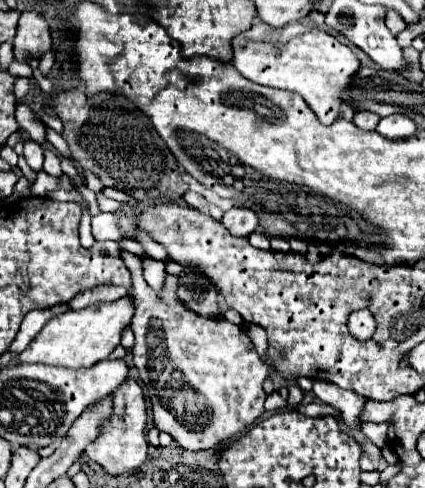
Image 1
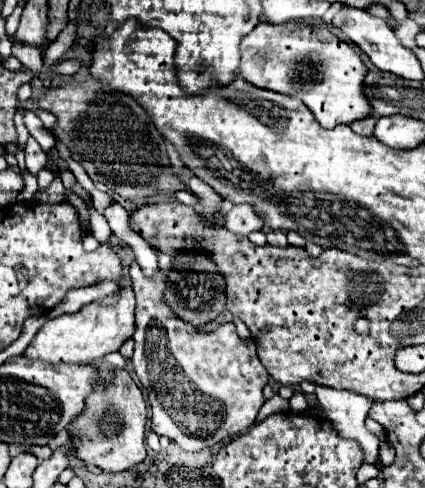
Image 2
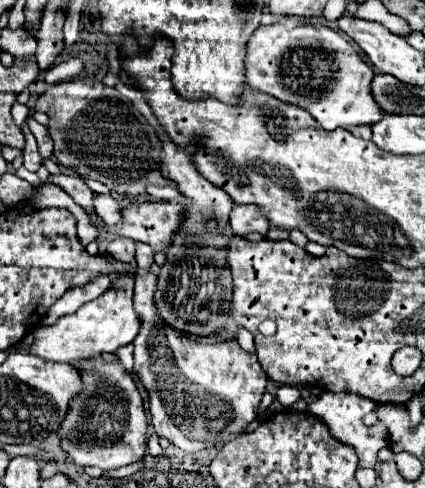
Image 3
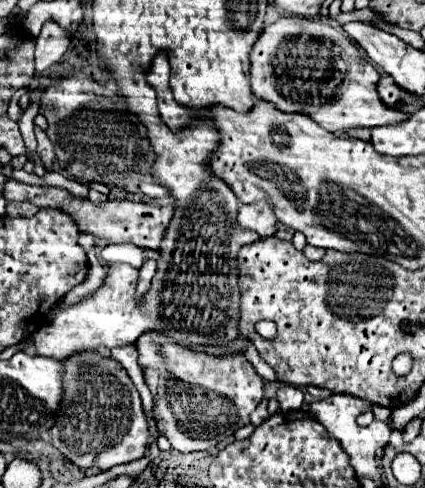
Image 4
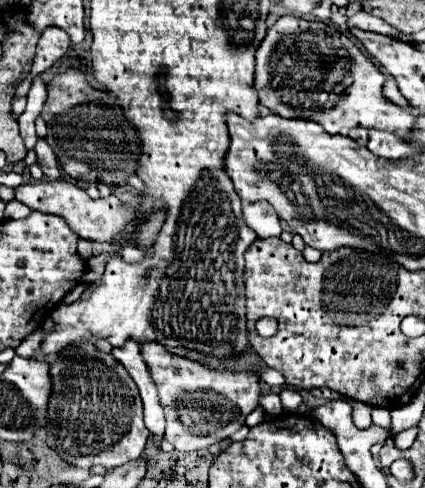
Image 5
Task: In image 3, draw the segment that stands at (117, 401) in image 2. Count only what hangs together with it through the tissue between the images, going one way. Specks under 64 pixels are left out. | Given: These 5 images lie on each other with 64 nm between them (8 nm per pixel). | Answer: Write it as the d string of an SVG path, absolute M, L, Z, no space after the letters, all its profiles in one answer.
M90 360L88 364L74 366L84 372L84 392L80 392L80 396L72 402L72 412L68 412L58 430L62 436L62 448L76 464L98 466L104 472L140 462L148 448L148 420L142 396L132 376L122 364L108 364L102 360Z

